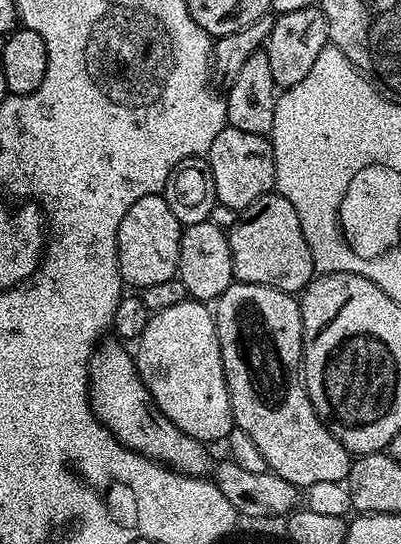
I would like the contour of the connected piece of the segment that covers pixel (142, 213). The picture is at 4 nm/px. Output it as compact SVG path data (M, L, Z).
M165 195L145 196L132 202L118 231L118 269L123 285L130 287L131 284L134 287L131 289L141 290L175 279L183 227L168 207Z

